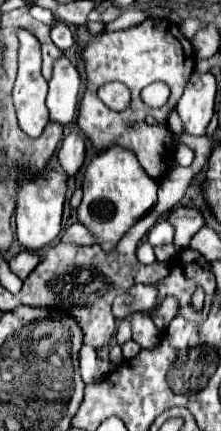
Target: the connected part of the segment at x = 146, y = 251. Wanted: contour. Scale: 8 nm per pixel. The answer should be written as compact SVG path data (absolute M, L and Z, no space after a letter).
M146 241L138 247L136 257L138 257L138 261L140 261L140 263L154 263L154 261L156 261L156 257L154 257L154 249L152 249Z

